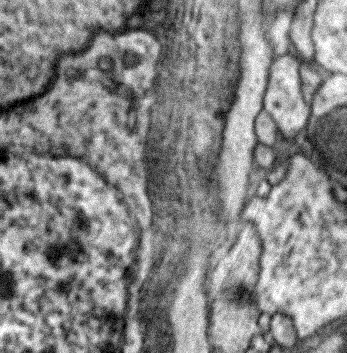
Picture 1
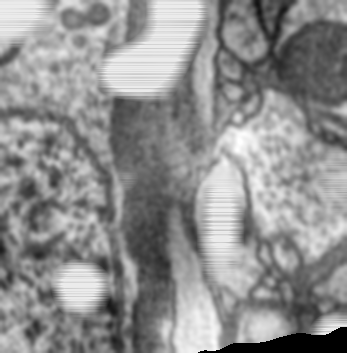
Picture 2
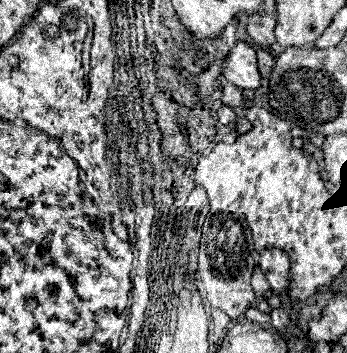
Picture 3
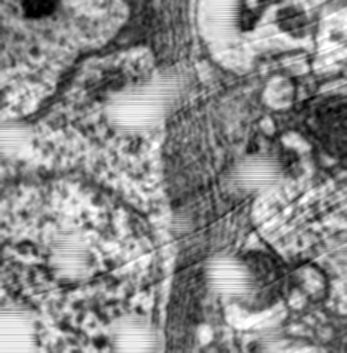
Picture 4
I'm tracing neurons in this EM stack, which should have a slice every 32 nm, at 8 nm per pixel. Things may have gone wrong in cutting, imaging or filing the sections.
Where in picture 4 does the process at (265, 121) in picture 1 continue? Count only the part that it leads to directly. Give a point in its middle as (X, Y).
(267, 124)

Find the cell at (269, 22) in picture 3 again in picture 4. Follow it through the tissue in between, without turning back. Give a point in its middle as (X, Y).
(296, 64)

